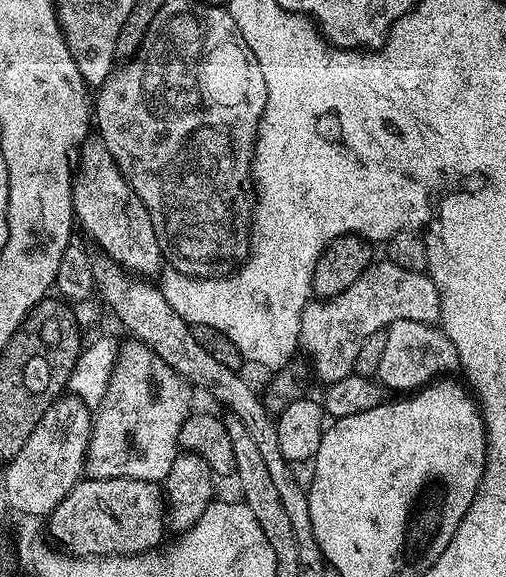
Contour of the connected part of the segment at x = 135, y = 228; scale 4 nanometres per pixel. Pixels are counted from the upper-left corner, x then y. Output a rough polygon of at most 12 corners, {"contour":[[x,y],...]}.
{"contour":[[100,140],[76,159],[77,225],[109,259],[157,275],[146,205]]}

